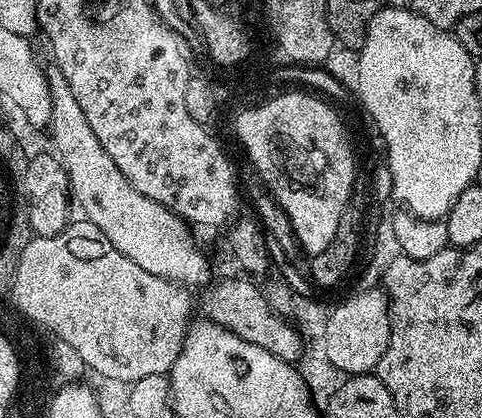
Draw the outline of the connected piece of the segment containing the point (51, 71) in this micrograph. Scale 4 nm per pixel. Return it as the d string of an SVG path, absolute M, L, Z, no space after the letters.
M52 65L47 68L46 78L49 81L49 93L52 95L52 115L48 129L49 132L52 131L56 149L54 151L65 168L65 173L69 175L71 198L76 202L77 208L79 205L86 212L83 213L85 220L100 227L100 231L108 235L112 247L128 255L128 259L132 259L132 263L138 264L139 267L144 267L144 271L152 275L160 275L169 281L179 283L195 281L196 284L205 286L211 280L210 265L206 262L201 247L194 242L194 237L190 234L191 226L182 218L177 217L168 207L156 203L156 199L148 199L148 195L140 195L140 191L136 191L132 183L128 183L128 179L124 179L120 167L116 167L116 163L112 163L112 158L108 156L108 151L100 147L100 139L96 139L88 118L84 115L84 110L80 108L80 103L76 100L76 95L72 94L68 81L57 66Z

